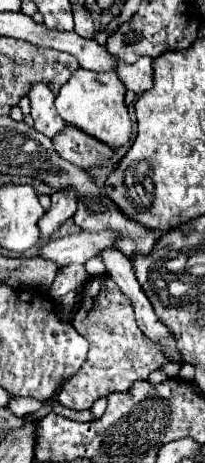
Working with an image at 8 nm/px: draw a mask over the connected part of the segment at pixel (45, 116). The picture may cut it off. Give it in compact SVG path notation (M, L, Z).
M34 83L28 91L28 99L32 105L32 119L34 129L38 129L46 137L54 137L64 129L62 117L58 117L58 111L54 107L54 93L46 83Z

